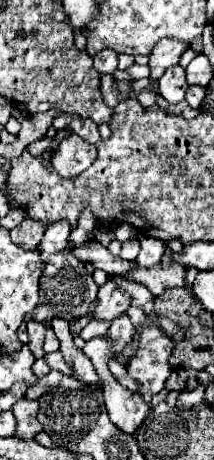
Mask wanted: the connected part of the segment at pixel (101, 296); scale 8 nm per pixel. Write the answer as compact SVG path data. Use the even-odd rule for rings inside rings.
M107 280L97 294L97 306L91 314L91 320L103 320L103 322L111 322L115 320L119 314L123 314L129 308L129 296L121 290L117 290L117 286Z

